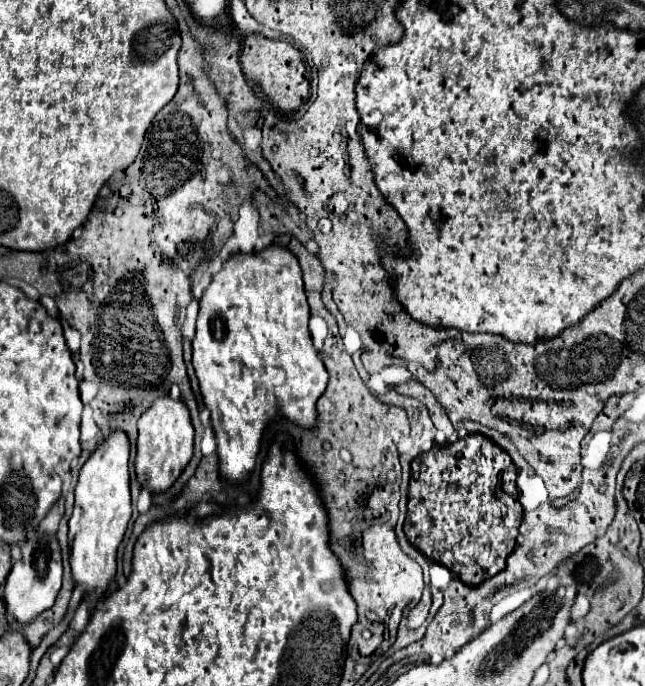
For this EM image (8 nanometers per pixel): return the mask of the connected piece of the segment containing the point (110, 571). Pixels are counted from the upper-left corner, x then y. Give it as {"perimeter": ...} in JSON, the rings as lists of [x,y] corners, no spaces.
{"perimeter":[[[114,431],[98,449],[90,455],[80,471],[76,485],[74,513],[68,521],[70,539],[70,567],[74,585],[78,585],[92,607],[108,591],[116,573],[116,549],[126,533],[132,507],[130,507],[130,475],[128,475],[130,447],[122,431]]]}

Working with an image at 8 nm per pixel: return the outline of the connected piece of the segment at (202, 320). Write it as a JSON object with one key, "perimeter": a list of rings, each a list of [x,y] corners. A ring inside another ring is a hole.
{"perimeter":[[[270,245],[262,253],[232,255],[206,287],[200,299],[196,337],[192,341],[192,365],[200,383],[202,401],[210,411],[210,423],[216,433],[216,453],[220,459],[220,477],[224,481],[248,481],[256,465],[262,435],[276,415],[304,429],[316,427],[316,401],[328,385],[328,371],[312,345],[308,319],[310,309],[304,295],[302,271],[296,257],[284,247]]]}

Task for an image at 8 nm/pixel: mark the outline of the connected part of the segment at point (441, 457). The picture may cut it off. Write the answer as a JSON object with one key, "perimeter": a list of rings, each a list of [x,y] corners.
{"perimeter":[[[458,441],[434,445],[428,453],[412,461],[404,533],[424,557],[448,567],[462,583],[474,587],[506,567],[506,559],[516,545],[522,513],[510,513],[510,517],[506,517],[506,509],[482,493],[478,473],[466,469],[466,465],[454,457],[454,445],[458,445]]]}

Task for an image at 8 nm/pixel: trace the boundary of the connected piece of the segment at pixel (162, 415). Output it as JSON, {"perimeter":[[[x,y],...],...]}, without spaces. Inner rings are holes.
{"perimeter":[[[158,397],[154,405],[144,411],[138,419],[138,441],[136,441],[136,479],[142,487],[148,487],[152,493],[168,491],[174,481],[180,477],[188,461],[192,459],[192,445],[194,445],[194,427],[190,423],[190,413],[186,405],[178,399]]]}

